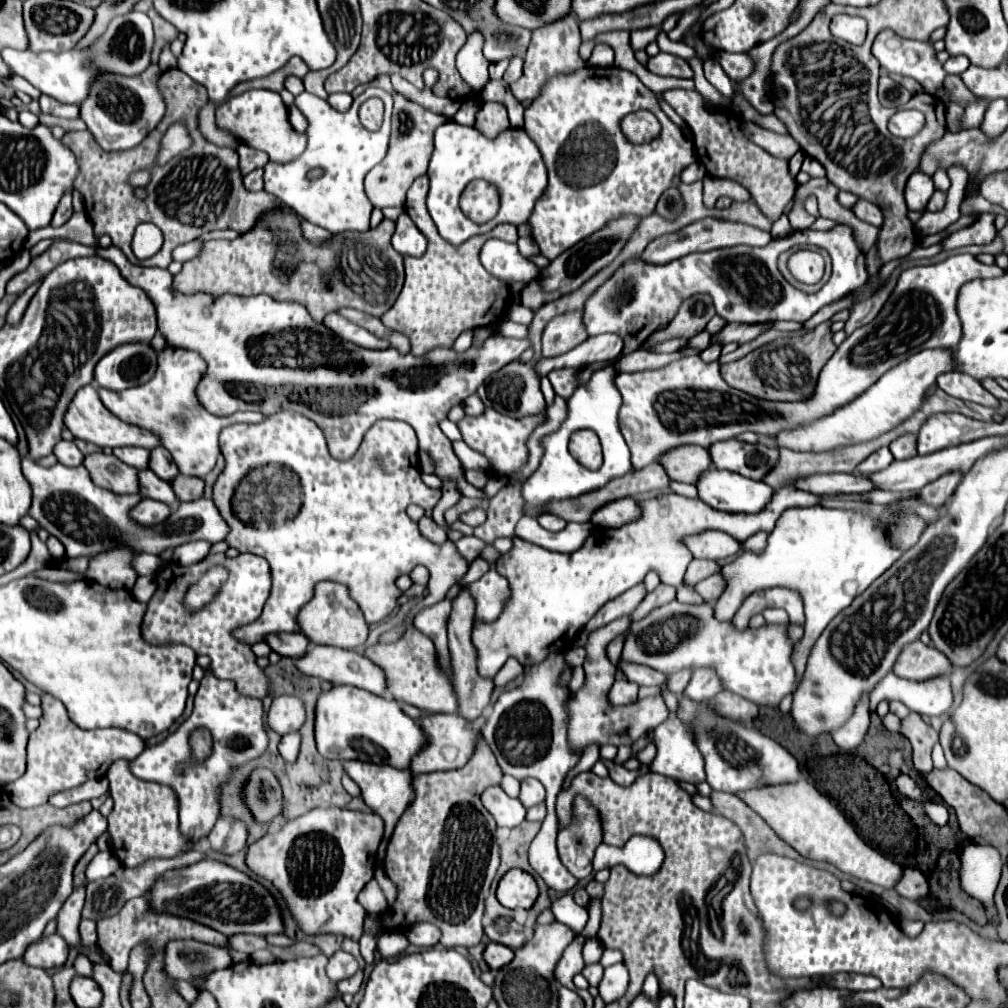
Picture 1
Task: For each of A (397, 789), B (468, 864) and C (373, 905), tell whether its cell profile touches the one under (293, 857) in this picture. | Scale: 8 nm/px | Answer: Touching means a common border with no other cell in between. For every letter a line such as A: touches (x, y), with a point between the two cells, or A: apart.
A: touches (383, 823)
B: touches (363, 922)
C: touches (360, 894)

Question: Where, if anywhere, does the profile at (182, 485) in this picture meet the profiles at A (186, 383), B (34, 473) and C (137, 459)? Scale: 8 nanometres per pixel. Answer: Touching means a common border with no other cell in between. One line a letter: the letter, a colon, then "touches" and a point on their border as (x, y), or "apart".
A: touches (190, 475)
B: touches (191, 500)
C: apart

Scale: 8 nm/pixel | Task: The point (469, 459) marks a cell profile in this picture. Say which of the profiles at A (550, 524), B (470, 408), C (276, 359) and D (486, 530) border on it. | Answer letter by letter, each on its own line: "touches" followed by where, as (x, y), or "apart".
A: apart
B: apart
C: touches (457, 456)
D: apart

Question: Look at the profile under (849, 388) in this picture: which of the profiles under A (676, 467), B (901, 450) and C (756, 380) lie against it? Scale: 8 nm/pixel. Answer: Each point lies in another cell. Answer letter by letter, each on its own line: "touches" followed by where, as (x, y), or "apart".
A: touches (681, 445)
B: apart
C: touches (770, 399)

